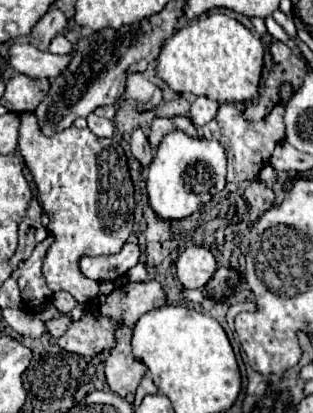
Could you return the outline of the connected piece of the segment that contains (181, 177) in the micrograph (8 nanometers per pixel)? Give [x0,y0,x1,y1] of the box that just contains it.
[146,130,226,220]

